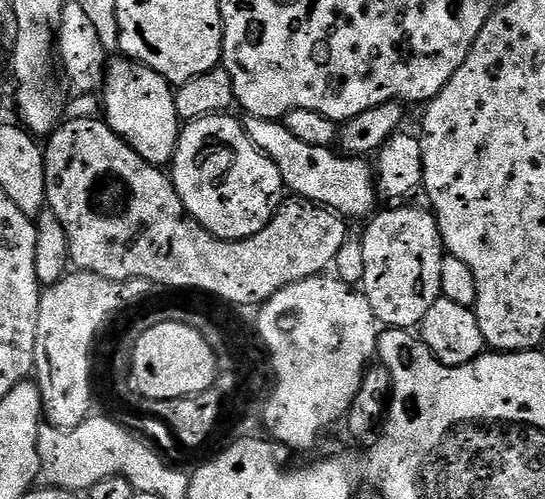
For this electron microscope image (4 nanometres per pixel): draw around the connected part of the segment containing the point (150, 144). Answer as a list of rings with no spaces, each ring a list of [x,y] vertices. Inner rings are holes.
[[[133,59],[113,60],[102,86],[102,113],[108,125],[151,165],[168,167],[176,156],[182,122],[176,110],[173,86],[158,71]],[[116,61],[116,62],[115,62]]]

